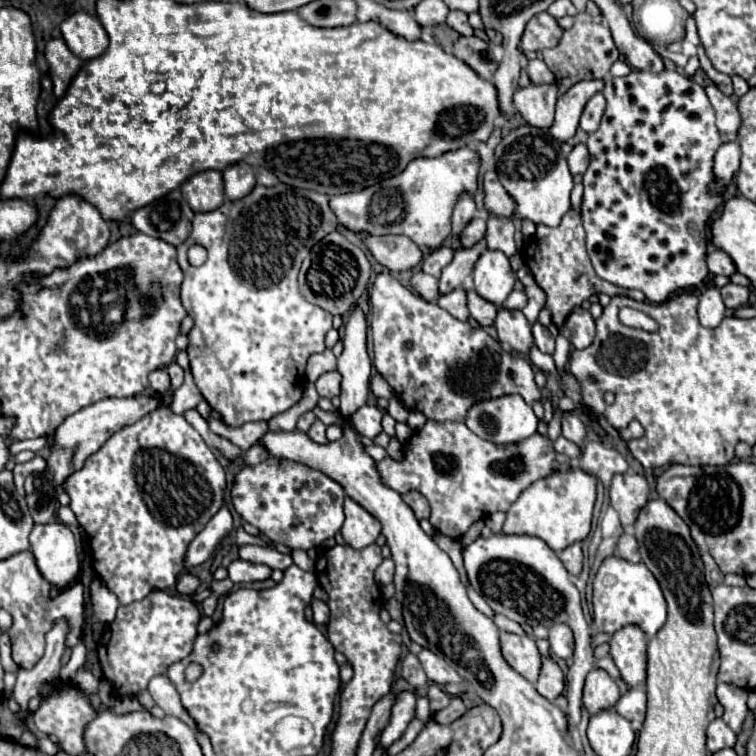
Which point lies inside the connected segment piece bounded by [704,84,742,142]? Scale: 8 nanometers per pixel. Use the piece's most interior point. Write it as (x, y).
(728, 120)

